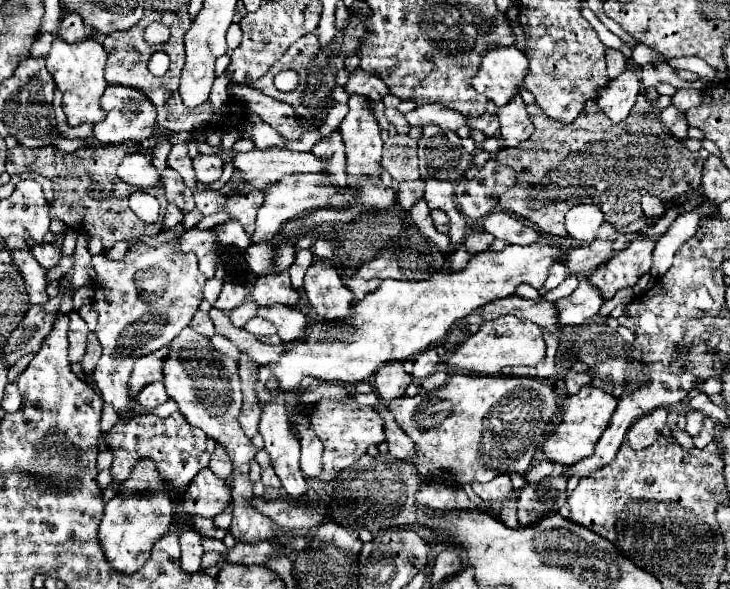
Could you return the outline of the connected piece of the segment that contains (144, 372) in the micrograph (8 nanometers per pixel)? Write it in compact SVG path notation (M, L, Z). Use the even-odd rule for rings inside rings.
M162 347L150 355L144 355L134 363L134 369L130 375L130 397L136 397L142 387L154 381L162 381L162 365L164 365L166 353L168 353L168 347Z

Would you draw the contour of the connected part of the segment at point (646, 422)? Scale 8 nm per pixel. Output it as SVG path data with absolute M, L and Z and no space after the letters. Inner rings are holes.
M660 409L638 419L630 427L626 440L634 447L634 450L646 449L648 445L652 445L660 437L658 431L656 431L658 427L660 427Z

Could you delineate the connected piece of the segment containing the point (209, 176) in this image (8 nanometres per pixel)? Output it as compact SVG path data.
M198 155L198 157L194 157L196 177L204 185L218 181L222 177L222 169L224 169L224 163L218 155Z

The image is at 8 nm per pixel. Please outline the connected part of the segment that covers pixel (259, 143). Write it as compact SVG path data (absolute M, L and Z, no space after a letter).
M258 123L252 125L252 141L258 149L268 149L268 147L282 147L284 143L278 139L278 133L266 125L266 123Z

